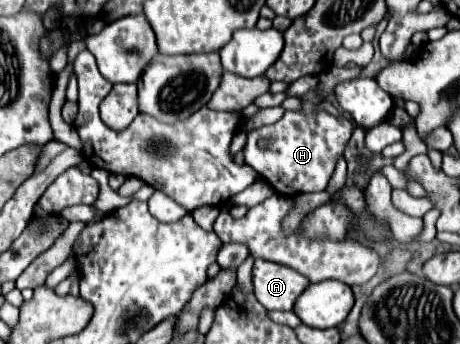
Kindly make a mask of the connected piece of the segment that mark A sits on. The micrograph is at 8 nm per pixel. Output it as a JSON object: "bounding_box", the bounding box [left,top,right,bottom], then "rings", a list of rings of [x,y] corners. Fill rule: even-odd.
{"bounding_box":[252,260,310,310],"rings":[[[256,260],[252,270],[254,296],[266,310],[292,310],[298,296],[310,286],[308,278],[284,264]]]}

